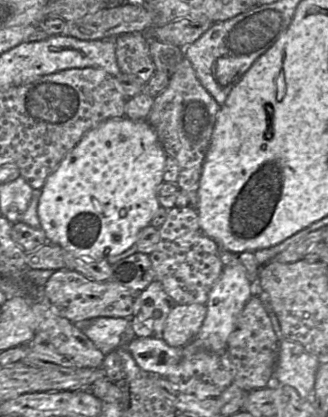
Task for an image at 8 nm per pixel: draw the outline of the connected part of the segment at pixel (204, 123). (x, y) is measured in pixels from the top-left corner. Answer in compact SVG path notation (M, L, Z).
M184 56L171 75L166 89L154 98L152 109L147 117L166 154L177 161L179 175L176 185L179 190L186 193L189 205L195 209L198 203L202 165L219 110L220 105L202 86L191 62Z

